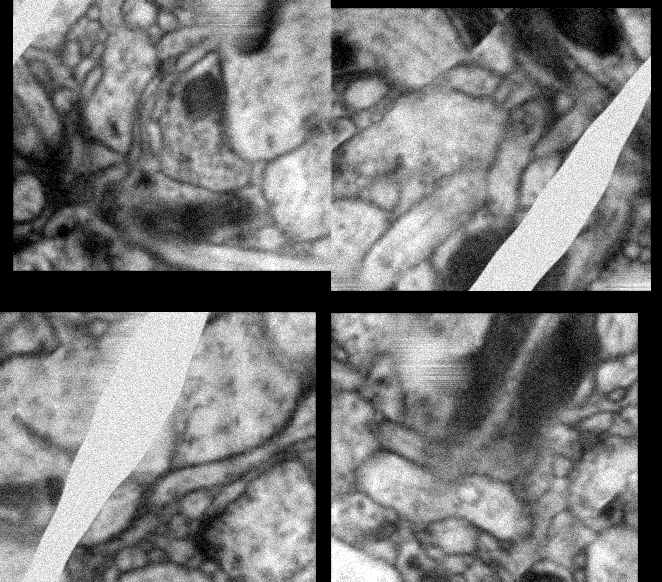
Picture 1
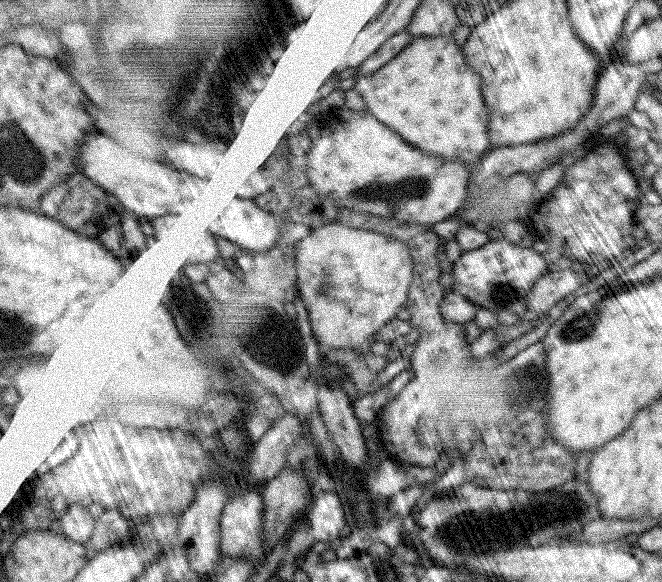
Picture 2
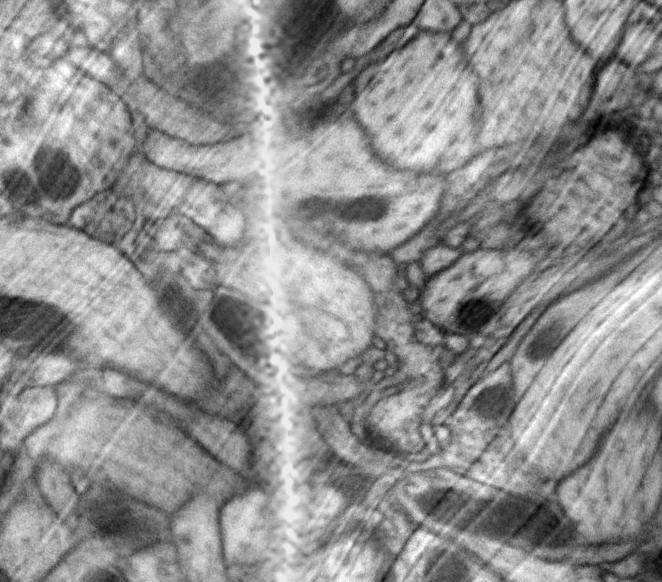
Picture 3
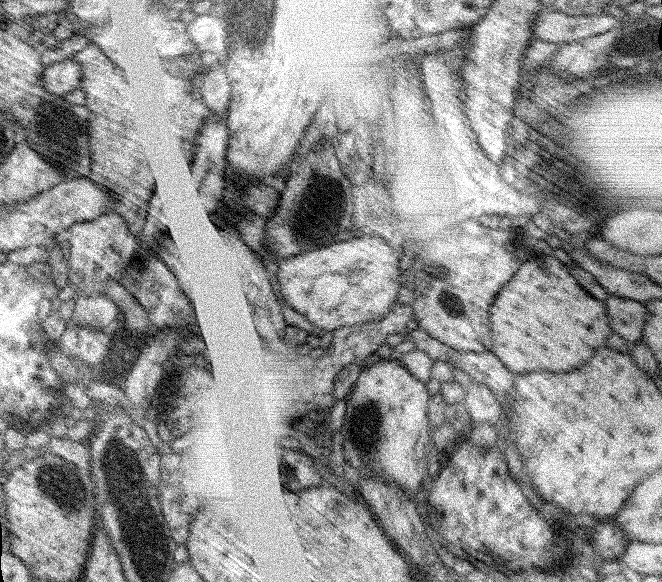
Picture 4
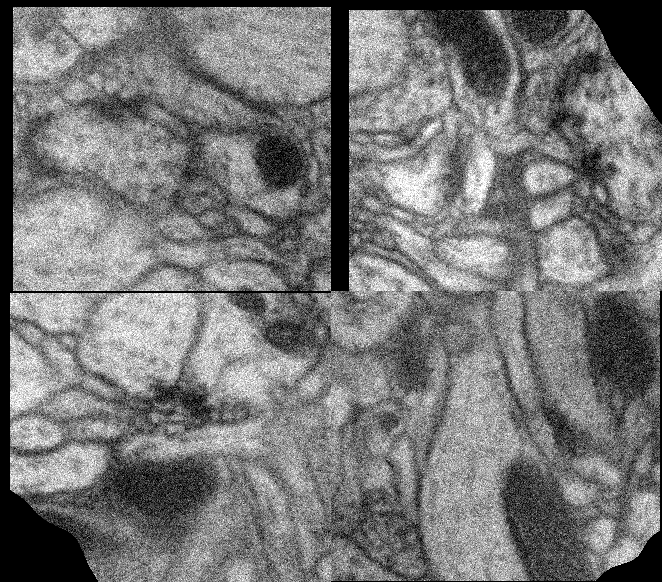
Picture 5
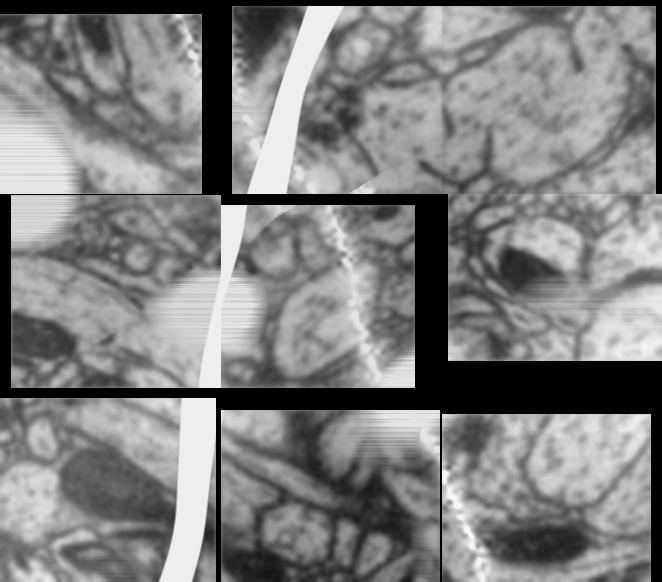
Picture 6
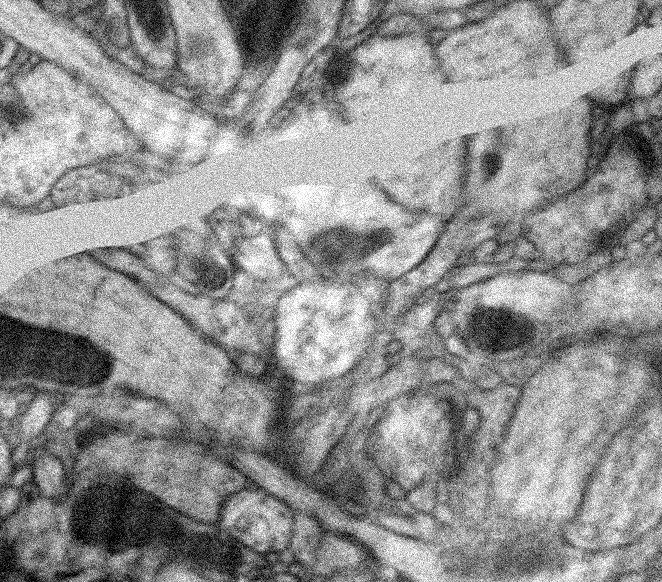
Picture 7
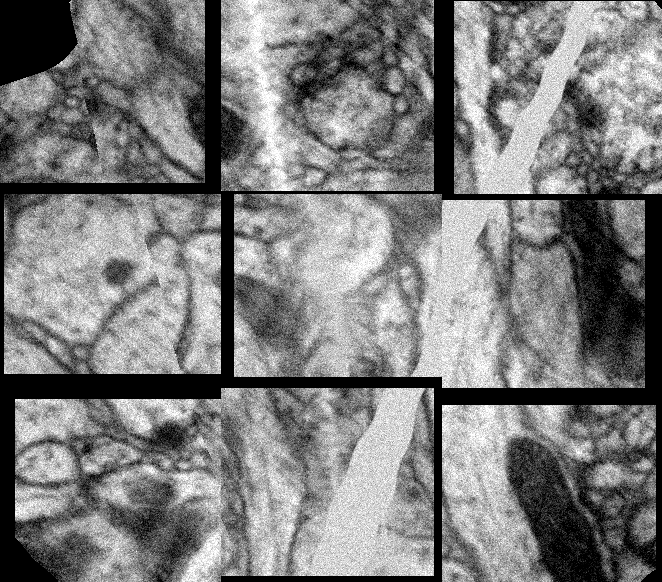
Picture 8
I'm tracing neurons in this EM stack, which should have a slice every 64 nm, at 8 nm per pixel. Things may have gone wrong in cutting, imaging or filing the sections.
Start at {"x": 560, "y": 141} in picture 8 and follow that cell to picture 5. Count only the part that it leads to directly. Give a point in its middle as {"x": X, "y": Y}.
{"x": 545, "y": 211}

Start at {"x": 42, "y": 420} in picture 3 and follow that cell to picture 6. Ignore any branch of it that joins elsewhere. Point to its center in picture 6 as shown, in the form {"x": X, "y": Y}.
{"x": 72, "y": 368}

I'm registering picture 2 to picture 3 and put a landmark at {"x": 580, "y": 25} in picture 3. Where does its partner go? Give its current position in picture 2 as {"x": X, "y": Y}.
{"x": 582, "y": 24}

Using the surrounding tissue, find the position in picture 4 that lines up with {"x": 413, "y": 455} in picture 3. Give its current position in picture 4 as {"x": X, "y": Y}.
{"x": 164, "y": 427}

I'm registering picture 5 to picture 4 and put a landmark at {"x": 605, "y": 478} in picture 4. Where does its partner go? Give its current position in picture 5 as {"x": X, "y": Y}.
{"x": 25, "y": 234}

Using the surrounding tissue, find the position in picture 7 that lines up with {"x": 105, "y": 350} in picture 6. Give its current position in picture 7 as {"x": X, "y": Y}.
{"x": 101, "y": 391}

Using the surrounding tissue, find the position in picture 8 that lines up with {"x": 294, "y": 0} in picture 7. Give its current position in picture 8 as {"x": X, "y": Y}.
{"x": 131, "y": 520}

